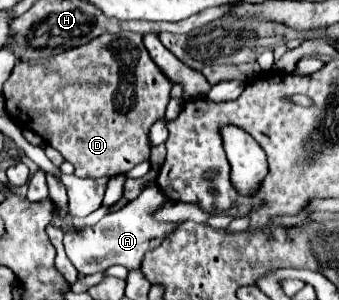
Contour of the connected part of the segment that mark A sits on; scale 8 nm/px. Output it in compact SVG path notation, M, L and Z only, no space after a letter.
M154 185L144 189L138 199L130 201L118 213L110 213L102 217L96 225L84 227L82 231L66 233L64 247L68 259L78 269L78 273L84 276L104 271L116 264L122 264L124 267L140 267L144 255L152 251L156 245L160 245L160 241L172 231L170 227L174 227L174 231L178 229L178 223L160 223L152 217L166 201L168 201L166 195L162 195L162 191Z

